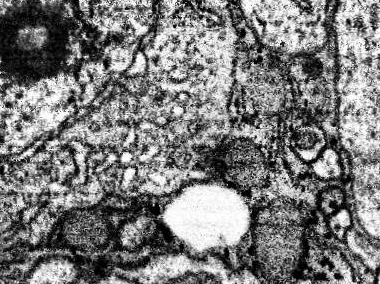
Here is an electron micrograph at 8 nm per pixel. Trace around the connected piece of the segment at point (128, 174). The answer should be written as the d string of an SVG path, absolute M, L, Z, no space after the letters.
M119 164L119 166L123 166L123 176L121 176L121 190L125 190L123 198L131 198L127 196L127 190L137 176L137 168L143 168L143 164Z

